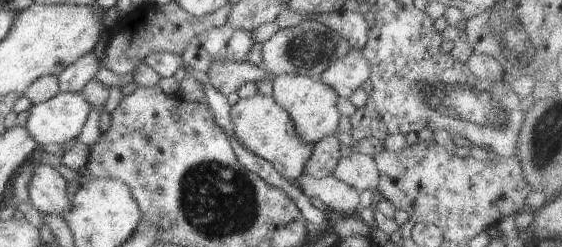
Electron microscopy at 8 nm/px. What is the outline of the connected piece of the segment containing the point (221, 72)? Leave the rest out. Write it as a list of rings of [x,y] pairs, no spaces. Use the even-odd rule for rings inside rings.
[[[217,62],[211,64],[206,73],[209,83],[224,96],[236,92],[246,83],[257,83],[265,77],[273,79],[265,67],[249,62]]]

